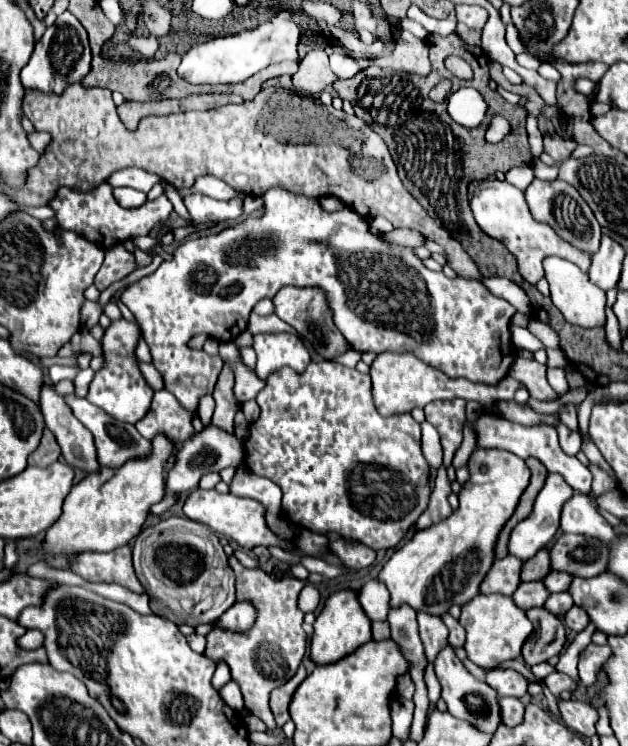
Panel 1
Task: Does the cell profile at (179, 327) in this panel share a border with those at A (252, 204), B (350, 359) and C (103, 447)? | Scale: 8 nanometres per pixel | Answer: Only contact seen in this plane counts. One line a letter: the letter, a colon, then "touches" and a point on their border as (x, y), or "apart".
A: touches (259, 212)
B: touches (355, 350)
C: touches (141, 434)

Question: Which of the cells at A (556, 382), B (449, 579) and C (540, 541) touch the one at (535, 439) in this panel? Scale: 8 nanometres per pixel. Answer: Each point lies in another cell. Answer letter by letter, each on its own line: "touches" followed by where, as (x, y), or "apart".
A: apart
B: touches (502, 450)
C: touches (564, 480)

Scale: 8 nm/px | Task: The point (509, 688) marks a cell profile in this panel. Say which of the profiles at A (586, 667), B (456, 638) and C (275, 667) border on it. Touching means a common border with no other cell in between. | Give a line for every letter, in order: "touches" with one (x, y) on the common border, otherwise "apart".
A: apart
B: apart
C: apart

